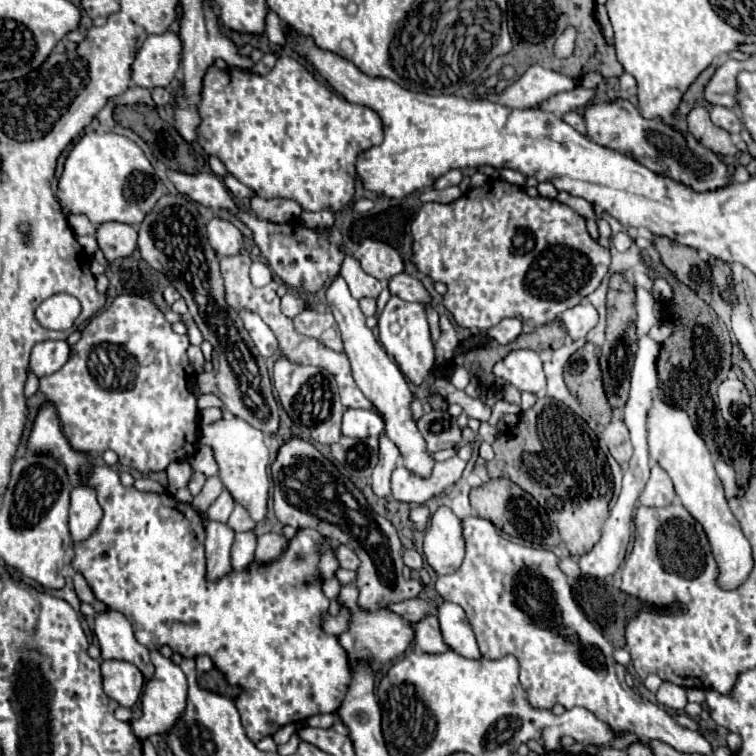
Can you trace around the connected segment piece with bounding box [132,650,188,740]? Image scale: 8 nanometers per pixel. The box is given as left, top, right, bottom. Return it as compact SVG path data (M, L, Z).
M152 650L150 656L152 656L152 664L156 666L156 672L154 672L154 678L150 682L146 682L146 688L144 688L142 718L132 724L132 730L140 740L144 740L152 734L166 736L166 732L170 732L170 728L178 722L178 716L182 716L182 712L186 710L186 698L188 698L188 682L186 682L184 672L180 670L180 666L176 666L172 660L160 656L158 650Z

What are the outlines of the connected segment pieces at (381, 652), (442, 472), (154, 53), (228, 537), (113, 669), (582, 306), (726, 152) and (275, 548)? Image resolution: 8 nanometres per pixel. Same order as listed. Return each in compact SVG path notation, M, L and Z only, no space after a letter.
M346 584L340 590L340 602L352 610L350 630L340 636L340 642L346 648L350 660L364 656L364 658L372 658L378 664L384 664L388 660L402 656L410 648L410 644L414 642L414 624L404 620L402 616L390 612L390 610L378 610L378 612L360 610L358 602L356 602L358 596L359 590L356 588L356 584Z
M452 456L444 462L434 460L434 470L430 476L414 476L408 468L402 464L392 472L392 496L402 502L414 502L424 504L430 498L442 494L446 488L456 484L462 476L462 470L466 468L466 462L458 456Z
M166 30L164 34L154 34L150 36L144 46L140 48L136 62L132 66L132 80L136 86L142 88L158 88L158 86L168 86L172 78L176 76L180 68L180 56L182 56L182 40L178 40L178 32Z
M222 522L206 524L206 562L208 562L208 580L218 580L226 576L230 566L230 548L234 542L234 530Z
M104 660L102 678L104 678L104 692L112 700L116 700L124 708L136 704L144 686L144 676L134 664L120 660Z
M580 302L578 306L562 312L560 320L566 326L566 332L578 340L584 338L596 324L598 324L598 312L590 302Z
M696 106L696 108L690 110L688 130L700 144L704 144L706 148L714 150L720 156L734 156L738 152L736 146L730 140L730 134L712 124L710 114L704 106Z
M274 532L262 534L258 538L258 546L256 546L256 560L258 562L272 562L272 560L276 560L282 554L282 550L286 546L288 546L286 536L274 534Z

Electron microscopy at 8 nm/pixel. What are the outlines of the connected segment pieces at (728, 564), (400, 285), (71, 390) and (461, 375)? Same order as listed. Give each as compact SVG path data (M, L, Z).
M654 394L652 406L648 410L648 448L650 458L654 458L672 478L674 490L680 496L682 506L704 526L716 562L720 566L720 578L718 578L720 586L724 588L740 586L752 570L750 542L742 534L738 520L728 508L722 482L714 470L712 456L704 440L694 430L690 416L682 408L666 404L658 394Z
M396 274L390 278L388 282L388 288L392 294L398 294L402 300L408 300L408 302L422 302L422 304L430 304L432 296L430 292L424 288L424 284L408 274Z
M122 294L118 296L108 308L104 308L104 312L98 312L82 330L82 338L72 346L70 350L70 360L54 374L40 378L40 390L44 392L46 400L54 402L60 414L60 422L64 426L64 436L68 438L70 446L78 452L90 452L90 454L102 454L106 450L114 450L120 458L122 466L130 466L136 468L142 474L152 474L152 472L164 472L168 468L170 462L178 462L178 460L188 460L194 456L194 452L198 450L198 438L200 438L200 426L198 426L198 406L196 406L196 390L194 384L190 384L190 370L188 370L188 350L190 342L188 336L180 336L172 330L172 324L164 318L164 312L150 300L150 298L142 298L142 296L130 296L130 294Z
M456 366L454 368L454 372L450 374L450 384L454 386L454 388L458 388L458 390L464 390L466 386L468 386L468 382L470 382L470 374L468 372L464 372L464 368L460 368L460 366Z

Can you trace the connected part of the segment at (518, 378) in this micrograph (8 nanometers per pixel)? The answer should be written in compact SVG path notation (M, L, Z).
M514 350L494 366L494 376L504 378L520 392L540 392L546 388L546 376L542 372L542 360L532 350Z

